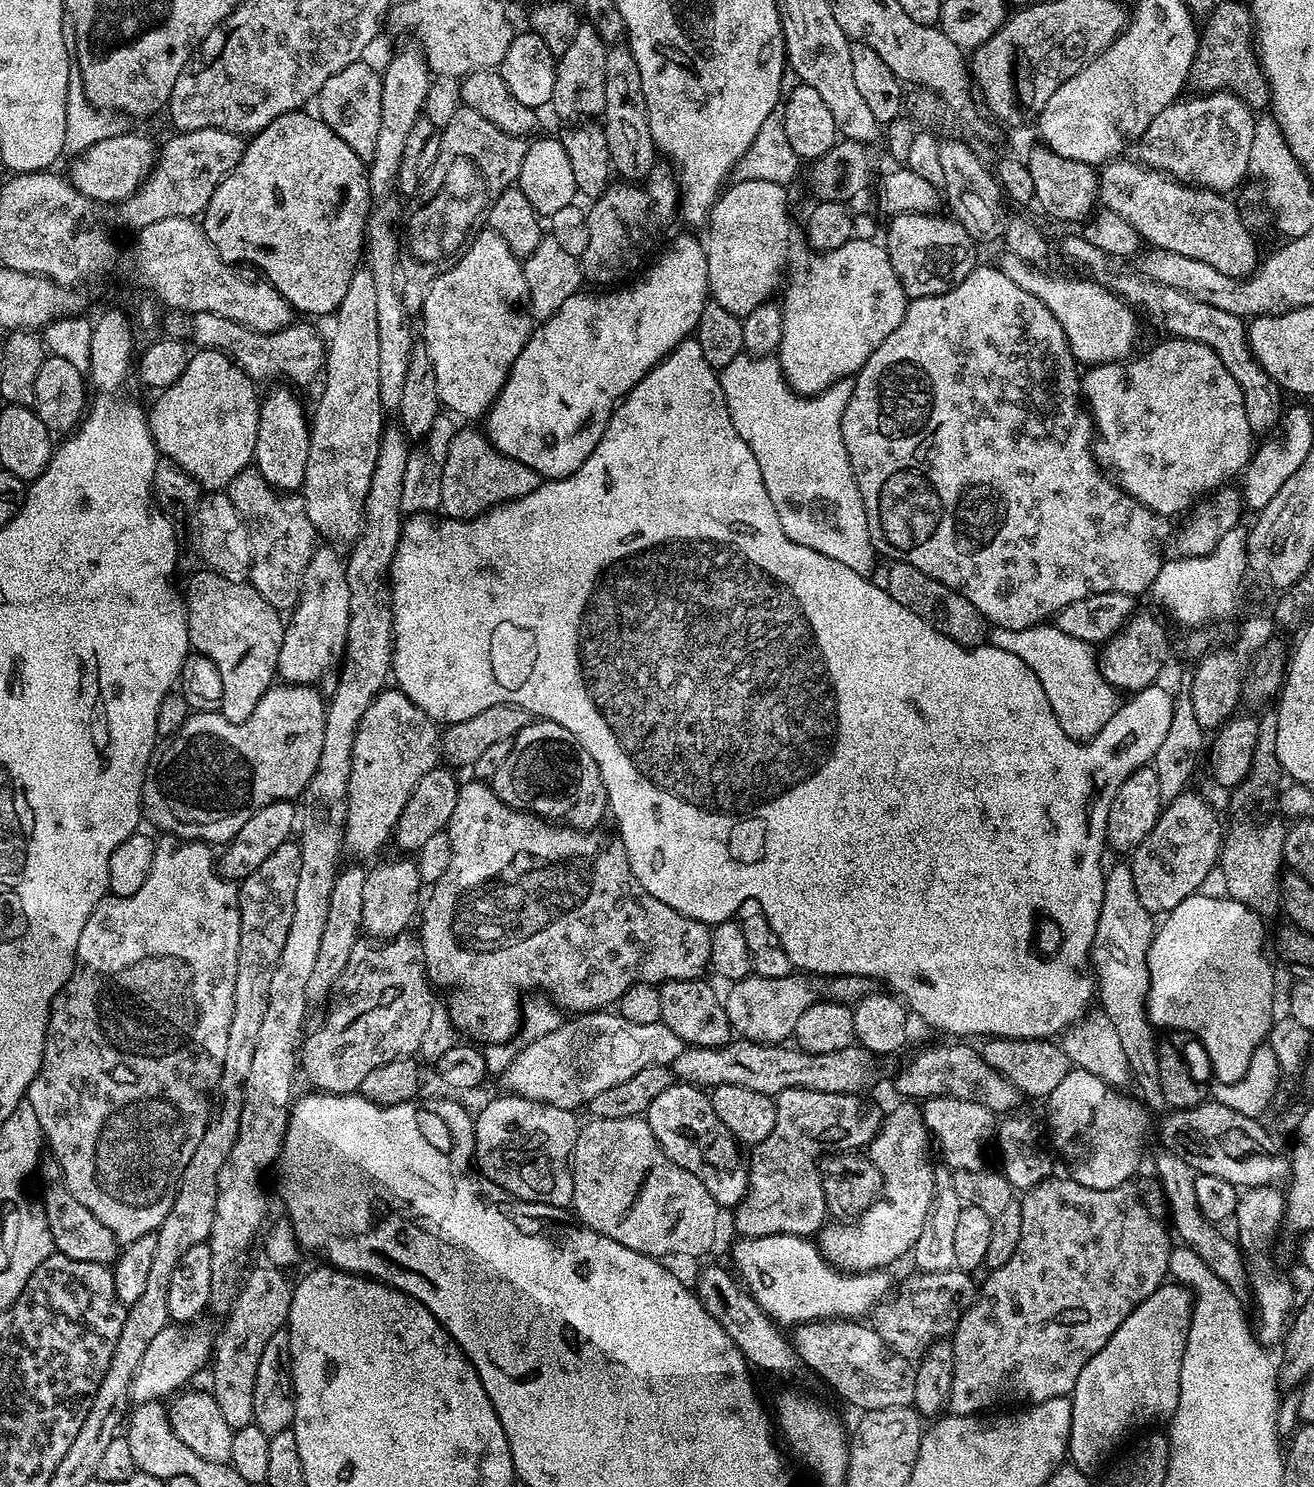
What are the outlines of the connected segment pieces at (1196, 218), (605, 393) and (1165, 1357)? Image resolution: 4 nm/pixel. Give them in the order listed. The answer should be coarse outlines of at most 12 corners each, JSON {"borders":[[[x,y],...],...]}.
{"borders":[[[1135,159],[1098,200],[1141,241],[1243,278],[1256,244],[1227,195]],[[708,254],[566,298],[486,413],[541,478],[590,458],[612,411],[695,333]],[[1165,1282],[1082,1366],[1067,1459],[1171,1421],[1194,1296]]]}

